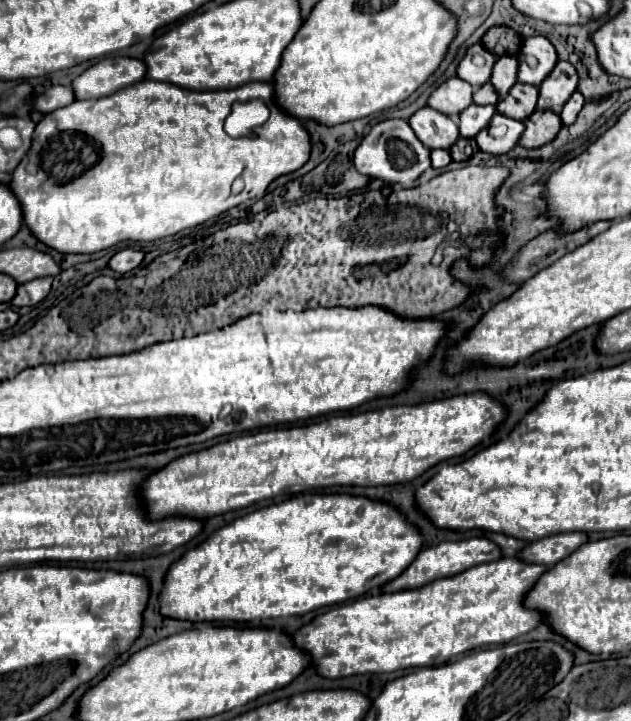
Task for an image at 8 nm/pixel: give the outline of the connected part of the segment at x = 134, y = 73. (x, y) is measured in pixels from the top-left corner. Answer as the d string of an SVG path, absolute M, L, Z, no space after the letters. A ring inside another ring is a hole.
M108 56L82 72L72 82L72 88L78 100L90 100L110 96L144 78L146 62L128 56Z

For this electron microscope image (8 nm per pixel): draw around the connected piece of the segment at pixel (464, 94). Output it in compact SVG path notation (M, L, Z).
M450 78L432 92L432 96L428 98L428 106L446 116L458 116L474 102L472 96L474 96L474 88L466 84L466 80Z

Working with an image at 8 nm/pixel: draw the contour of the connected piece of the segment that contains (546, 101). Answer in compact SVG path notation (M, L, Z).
M560 60L540 86L538 108L560 114L562 104L566 104L566 100L572 96L576 88L578 88L578 72L574 72L572 64Z

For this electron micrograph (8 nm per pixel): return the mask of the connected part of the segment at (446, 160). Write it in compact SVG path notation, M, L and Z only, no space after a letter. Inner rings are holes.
M432 150L430 158L432 158L432 168L446 168L452 162L448 150Z

